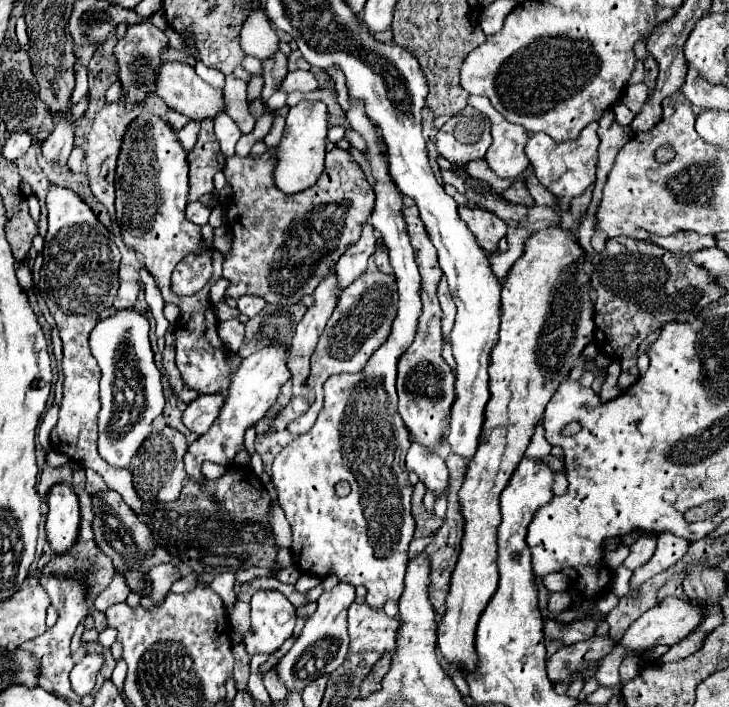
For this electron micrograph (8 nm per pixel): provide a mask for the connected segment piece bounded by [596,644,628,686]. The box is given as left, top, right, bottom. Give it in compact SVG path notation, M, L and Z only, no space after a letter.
M620 644L614 646L614 650L602 660L598 672L596 672L596 680L602 684L602 686L614 686L618 684L618 668L620 668L620 662L624 660L624 656L628 654L628 650Z

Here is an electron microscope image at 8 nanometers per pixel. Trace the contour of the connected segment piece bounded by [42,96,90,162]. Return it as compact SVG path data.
M86 96L82 102L78 102L72 110L70 110L70 116L62 118L54 132L42 142L42 154L48 162L66 162L72 148L74 148L74 132L76 132L76 126L80 122L80 118L84 116L84 112L88 110L88 102L90 102L90 96Z

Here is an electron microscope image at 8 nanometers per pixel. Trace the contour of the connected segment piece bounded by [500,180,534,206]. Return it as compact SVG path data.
M516 180L510 188L506 188L502 194L500 194L504 200L512 202L512 204L522 204L522 206L532 206L532 198L528 198L528 192L526 192L526 186L522 180Z

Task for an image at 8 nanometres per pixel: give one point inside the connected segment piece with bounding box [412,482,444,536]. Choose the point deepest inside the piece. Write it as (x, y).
(427, 523)

